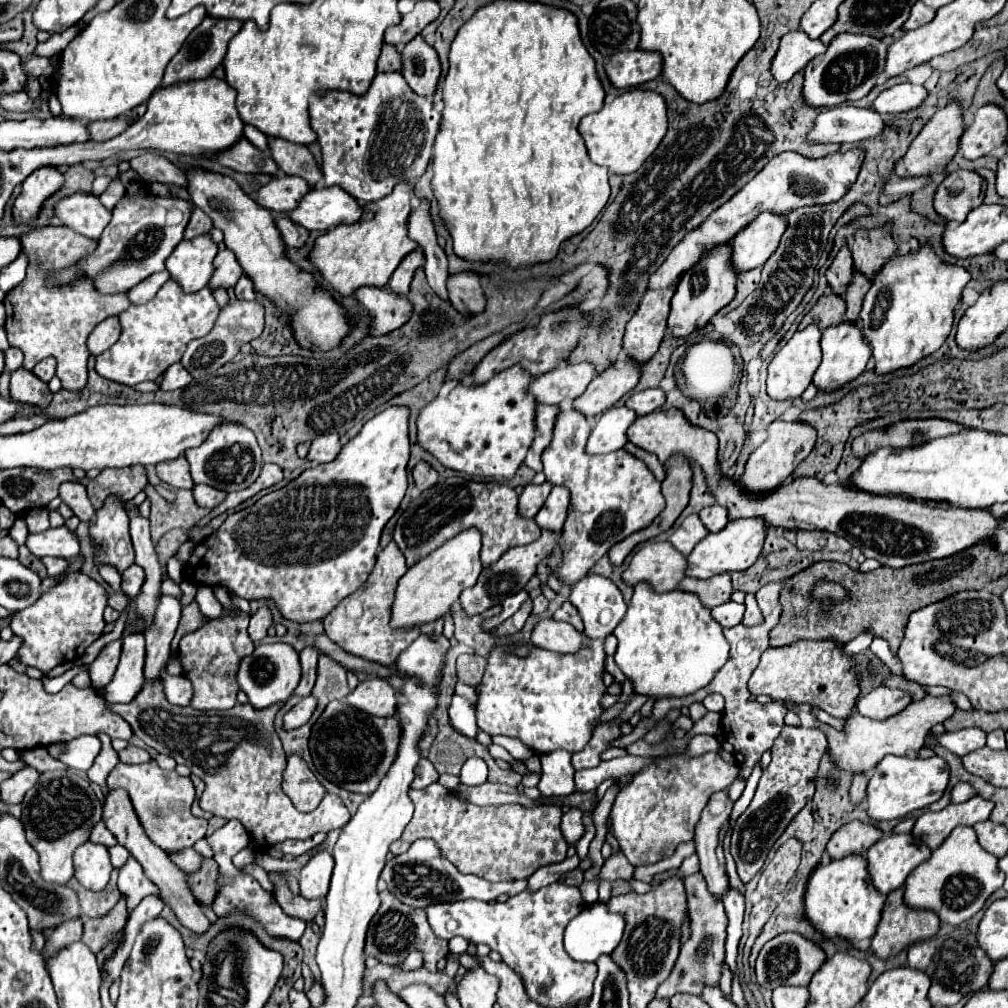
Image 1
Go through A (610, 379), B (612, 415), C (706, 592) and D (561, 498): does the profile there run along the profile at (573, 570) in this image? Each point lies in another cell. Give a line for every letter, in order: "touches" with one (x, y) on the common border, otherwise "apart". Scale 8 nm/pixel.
A: touches (579, 411)
B: touches (598, 454)
C: apart
D: touches (569, 502)

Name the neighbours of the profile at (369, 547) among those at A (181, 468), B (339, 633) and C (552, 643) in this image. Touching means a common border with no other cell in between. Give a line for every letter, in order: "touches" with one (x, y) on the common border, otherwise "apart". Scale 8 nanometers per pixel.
A: apart
B: touches (358, 588)
C: apart

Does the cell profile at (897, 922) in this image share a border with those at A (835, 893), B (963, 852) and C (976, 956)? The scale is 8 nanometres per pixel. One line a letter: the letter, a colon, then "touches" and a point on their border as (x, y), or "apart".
A: touches (880, 916)
B: touches (920, 907)
C: touches (924, 940)

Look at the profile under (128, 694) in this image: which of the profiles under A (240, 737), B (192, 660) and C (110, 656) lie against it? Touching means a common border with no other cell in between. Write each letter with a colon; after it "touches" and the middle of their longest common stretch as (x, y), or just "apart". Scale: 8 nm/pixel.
A: touches (132, 700)
B: apart
C: touches (116, 666)

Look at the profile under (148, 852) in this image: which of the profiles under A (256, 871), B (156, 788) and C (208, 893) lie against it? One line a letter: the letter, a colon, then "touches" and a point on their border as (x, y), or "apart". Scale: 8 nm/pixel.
A: apart
B: touches (139, 819)
C: touches (192, 890)

